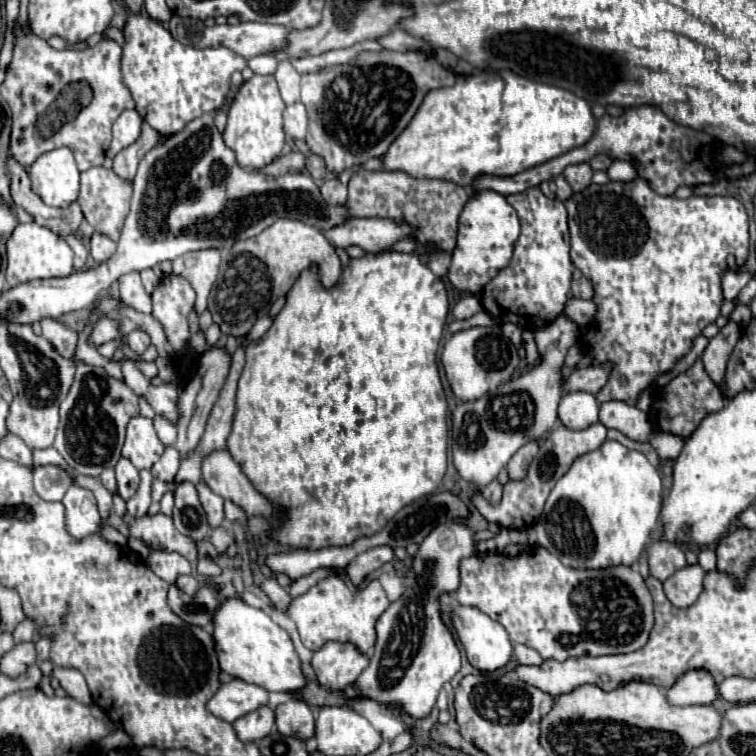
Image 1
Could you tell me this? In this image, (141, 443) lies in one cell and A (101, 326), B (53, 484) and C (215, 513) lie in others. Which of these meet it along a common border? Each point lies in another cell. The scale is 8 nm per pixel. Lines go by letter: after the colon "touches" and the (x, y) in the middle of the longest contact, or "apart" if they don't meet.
A: apart
B: apart
C: apart

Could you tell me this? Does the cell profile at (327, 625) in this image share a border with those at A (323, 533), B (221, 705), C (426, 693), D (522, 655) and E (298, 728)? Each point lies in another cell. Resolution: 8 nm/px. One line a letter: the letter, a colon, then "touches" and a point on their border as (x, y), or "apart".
A: apart
B: apart
C: touches (376, 625)
D: apart
E: apart

